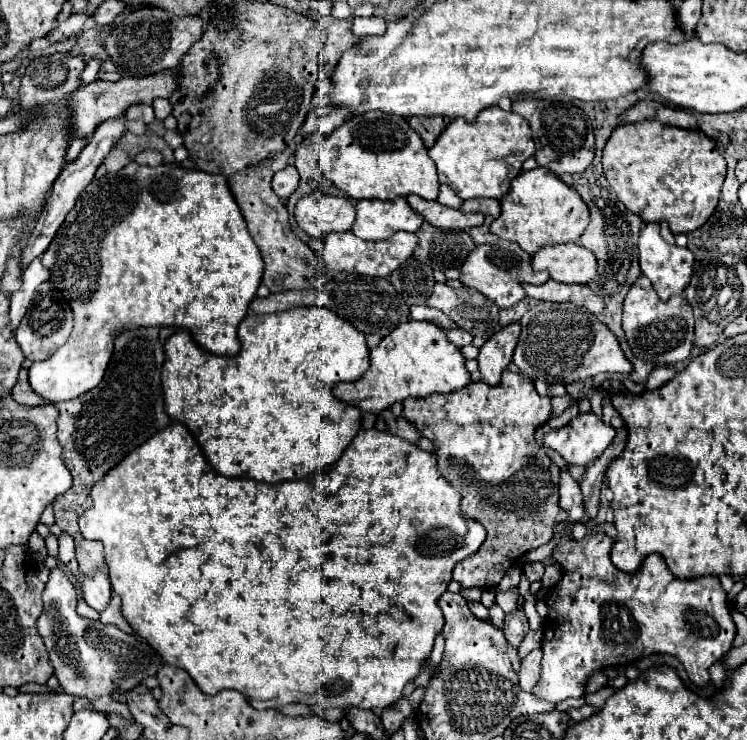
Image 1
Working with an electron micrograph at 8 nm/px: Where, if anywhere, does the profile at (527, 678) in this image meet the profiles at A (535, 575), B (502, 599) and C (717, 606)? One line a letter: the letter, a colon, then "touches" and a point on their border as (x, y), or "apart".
A: apart
B: apart
C: touches (540, 670)

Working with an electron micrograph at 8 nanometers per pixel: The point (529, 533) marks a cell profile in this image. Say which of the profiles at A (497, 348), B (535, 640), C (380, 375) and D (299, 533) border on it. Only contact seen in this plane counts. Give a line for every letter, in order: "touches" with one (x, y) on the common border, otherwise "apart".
A: touches (499, 381)
B: apart
C: touches (436, 394)
D: touches (476, 521)

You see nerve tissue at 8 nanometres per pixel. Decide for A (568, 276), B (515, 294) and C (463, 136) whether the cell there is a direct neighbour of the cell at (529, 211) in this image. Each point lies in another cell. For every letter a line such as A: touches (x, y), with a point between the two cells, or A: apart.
A: touches (554, 244)
B: touches (518, 245)
C: touches (510, 184)

